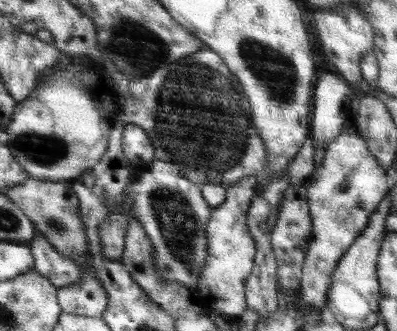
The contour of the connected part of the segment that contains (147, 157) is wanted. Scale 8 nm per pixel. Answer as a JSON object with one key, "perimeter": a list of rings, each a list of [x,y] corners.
{"perimeter":[[[127,124],[121,142],[122,152],[134,170],[138,170],[144,163],[150,164],[155,159],[155,146],[152,146],[154,142],[141,126]]]}

